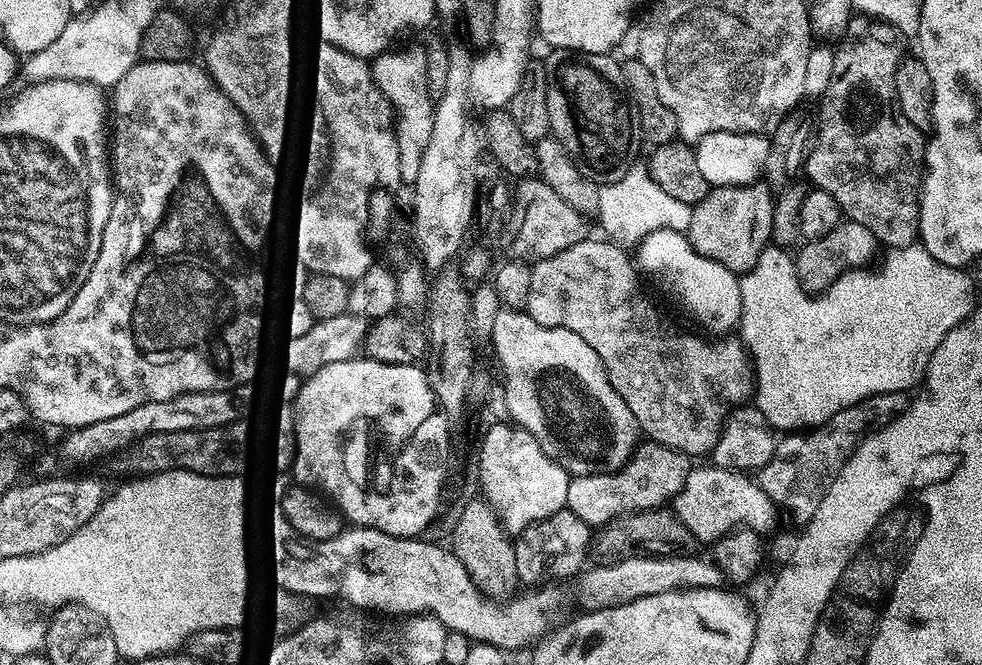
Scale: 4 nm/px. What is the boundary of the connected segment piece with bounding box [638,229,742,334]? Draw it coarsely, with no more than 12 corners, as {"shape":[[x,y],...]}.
{"shape":[[683,231],[638,244],[639,263],[680,284],[680,300],[716,334],[740,322],[737,273]]}

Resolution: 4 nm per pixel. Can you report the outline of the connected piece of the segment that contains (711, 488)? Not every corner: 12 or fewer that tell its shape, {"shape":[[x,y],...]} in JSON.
{"shape":[[693,467],[674,501],[697,541],[767,534],[778,505],[751,475]]}

